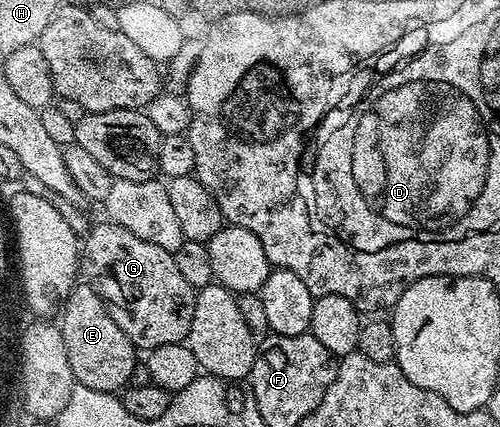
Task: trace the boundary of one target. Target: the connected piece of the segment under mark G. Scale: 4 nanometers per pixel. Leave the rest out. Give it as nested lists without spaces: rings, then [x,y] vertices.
[[[107,219],[101,220],[101,225],[93,224],[89,228],[86,236],[82,241],[82,273],[87,284],[94,287],[94,291],[98,291],[98,295],[106,303],[106,307],[110,311],[110,319],[114,319],[114,323],[118,323],[118,327],[122,327],[122,331],[126,331],[126,339],[130,339],[130,343],[136,346],[137,350],[147,351],[158,347],[159,345],[178,345],[187,342],[188,332],[190,331],[190,319],[194,319],[194,299],[196,298],[196,290],[190,287],[190,283],[186,283],[186,278],[178,272],[178,267],[174,264],[172,253],[166,251],[162,247],[156,246],[154,243],[146,243],[146,239],[138,239],[138,235],[134,235],[131,231],[126,231],[126,227],[118,227],[112,221]]]

